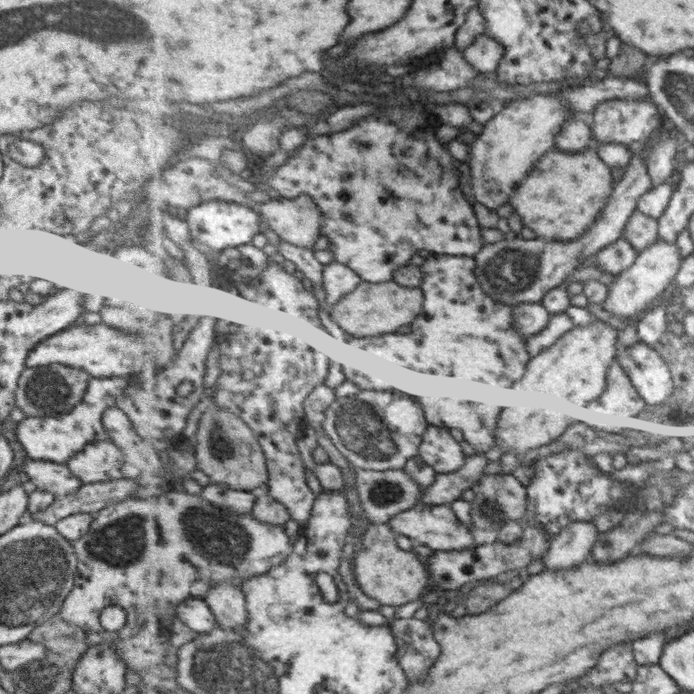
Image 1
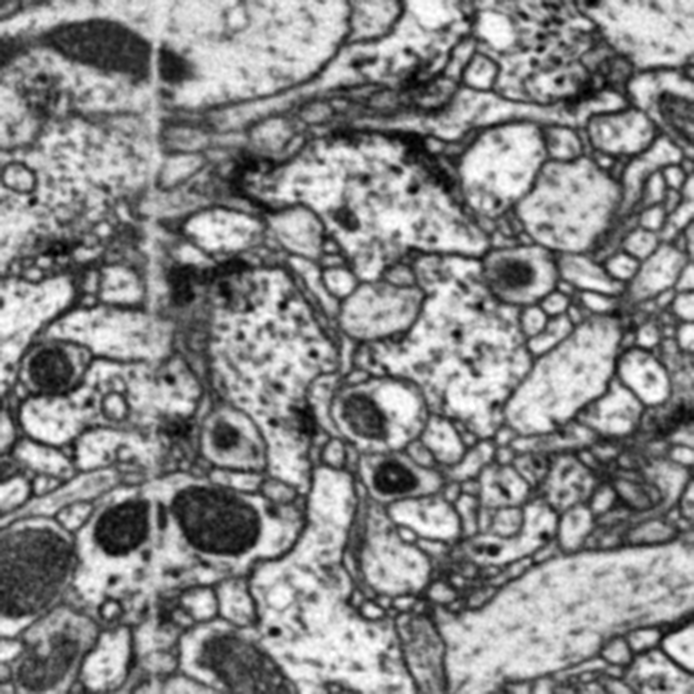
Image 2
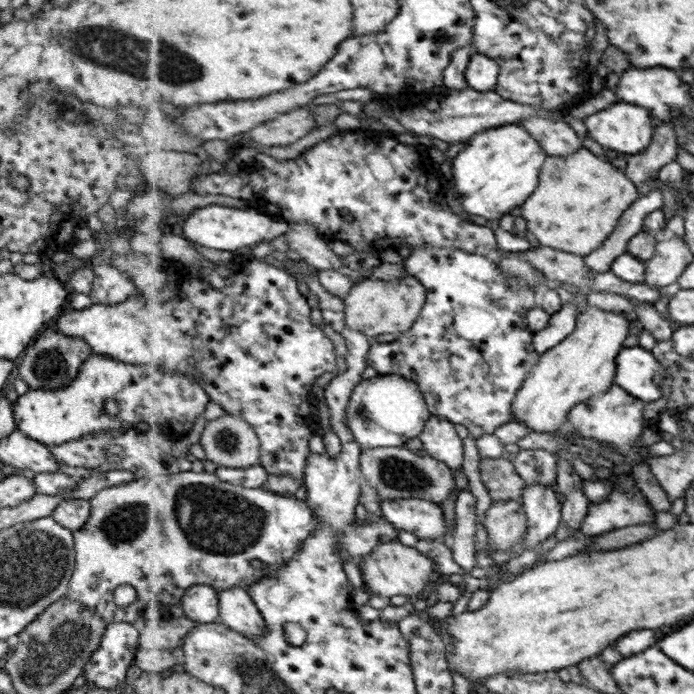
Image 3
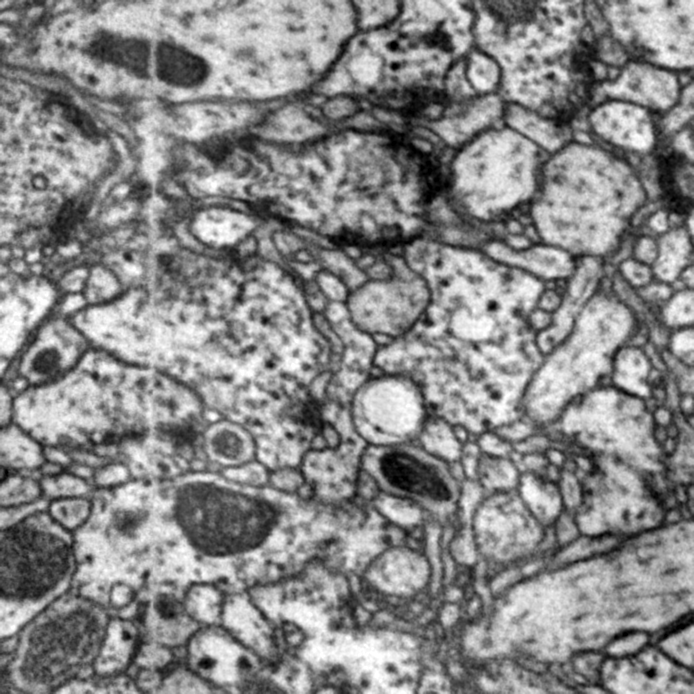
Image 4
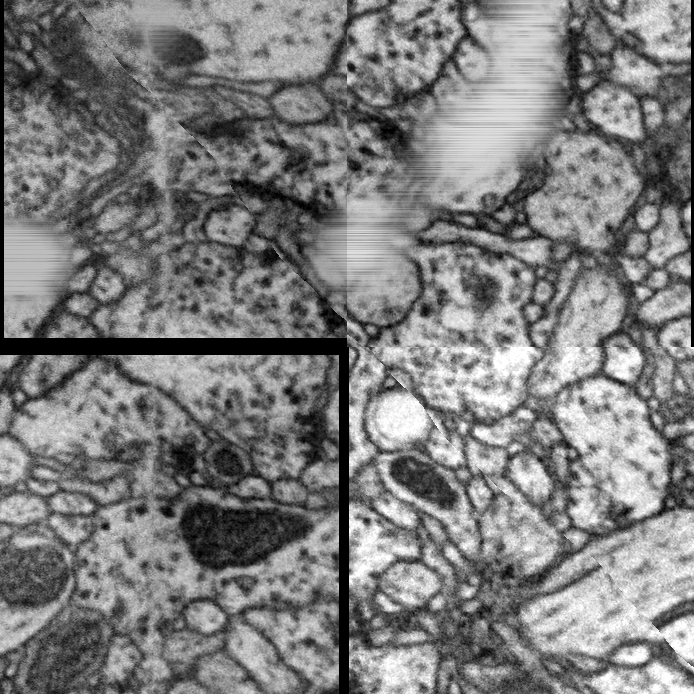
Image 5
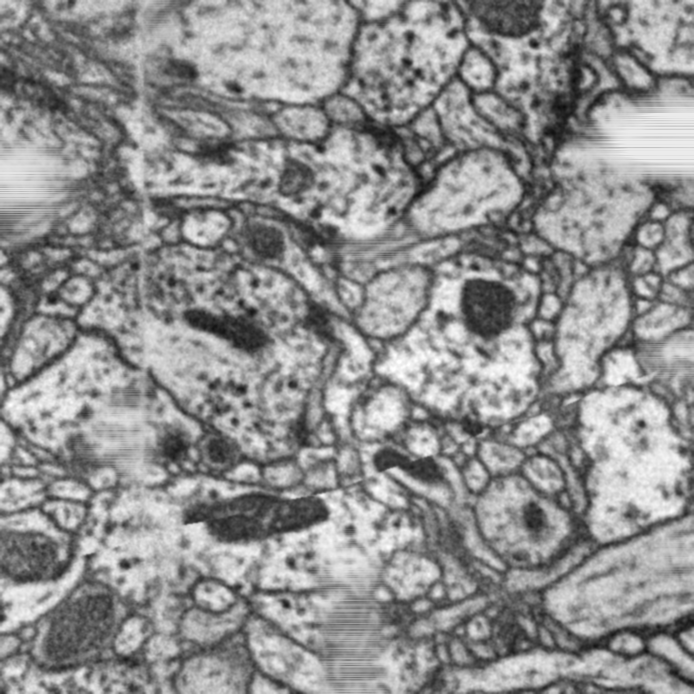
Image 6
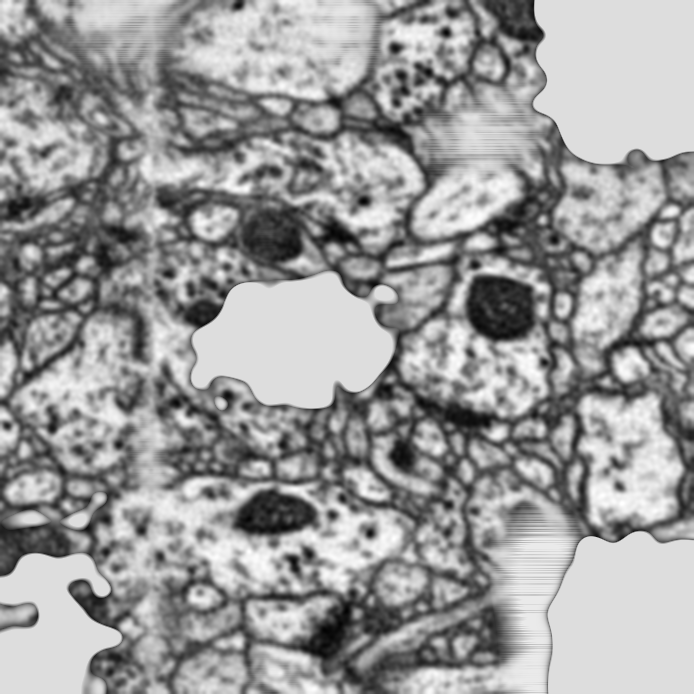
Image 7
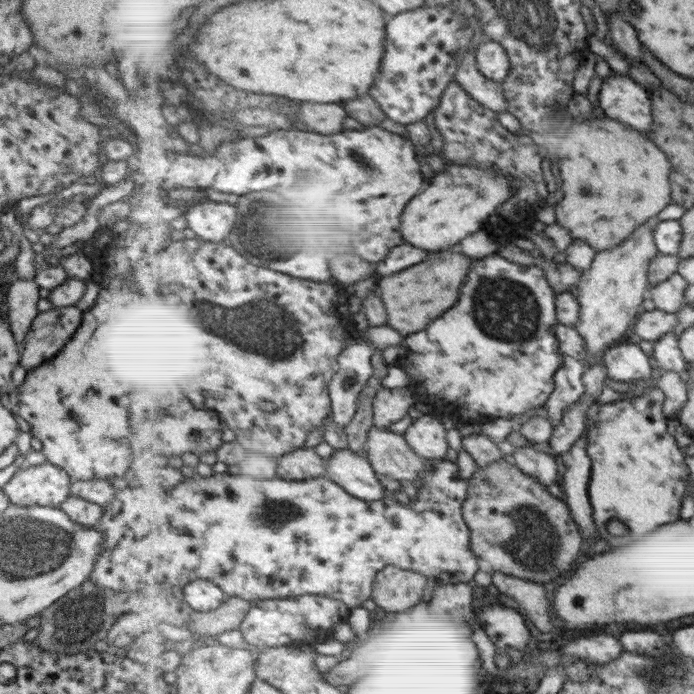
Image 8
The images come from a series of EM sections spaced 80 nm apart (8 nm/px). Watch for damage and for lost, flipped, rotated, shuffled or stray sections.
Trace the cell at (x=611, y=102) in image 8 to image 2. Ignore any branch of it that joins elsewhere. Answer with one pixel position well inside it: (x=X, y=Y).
(x=631, y=132)

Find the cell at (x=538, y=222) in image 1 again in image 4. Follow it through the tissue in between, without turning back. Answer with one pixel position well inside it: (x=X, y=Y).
(x=590, y=198)

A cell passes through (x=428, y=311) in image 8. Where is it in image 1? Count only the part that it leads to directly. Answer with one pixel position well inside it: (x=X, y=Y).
(x=376, y=310)

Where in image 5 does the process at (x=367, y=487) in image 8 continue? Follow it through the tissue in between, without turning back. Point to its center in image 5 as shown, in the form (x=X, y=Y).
(x=400, y=513)

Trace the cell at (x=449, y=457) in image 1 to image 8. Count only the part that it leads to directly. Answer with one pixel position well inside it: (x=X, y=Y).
(x=427, y=436)

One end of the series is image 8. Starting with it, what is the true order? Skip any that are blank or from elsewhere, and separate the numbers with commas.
8, 7, 6, 5, 4, 3, 2, 1

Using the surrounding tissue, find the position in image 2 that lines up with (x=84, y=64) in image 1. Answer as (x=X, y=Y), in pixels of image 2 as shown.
(x=79, y=87)

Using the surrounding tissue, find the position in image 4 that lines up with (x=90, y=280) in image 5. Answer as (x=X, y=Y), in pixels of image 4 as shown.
(x=77, y=280)

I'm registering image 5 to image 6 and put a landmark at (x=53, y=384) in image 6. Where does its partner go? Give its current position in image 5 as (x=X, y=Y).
(x=63, y=398)

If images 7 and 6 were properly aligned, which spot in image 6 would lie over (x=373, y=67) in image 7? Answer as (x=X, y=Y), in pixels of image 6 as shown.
(x=363, y=70)

